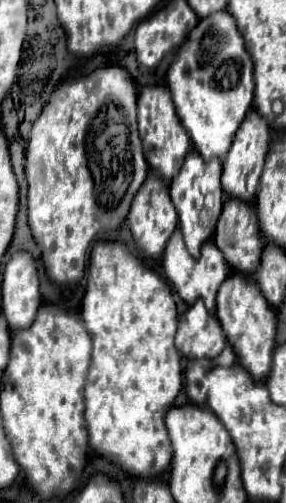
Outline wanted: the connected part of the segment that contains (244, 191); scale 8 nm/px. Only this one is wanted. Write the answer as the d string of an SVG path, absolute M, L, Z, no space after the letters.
M250 109L244 123L236 131L234 141L230 145L230 151L228 151L226 159L224 159L222 187L224 187L226 197L236 197L240 201L252 201L254 199L268 147L270 147L270 125L262 115L258 115L256 109Z

